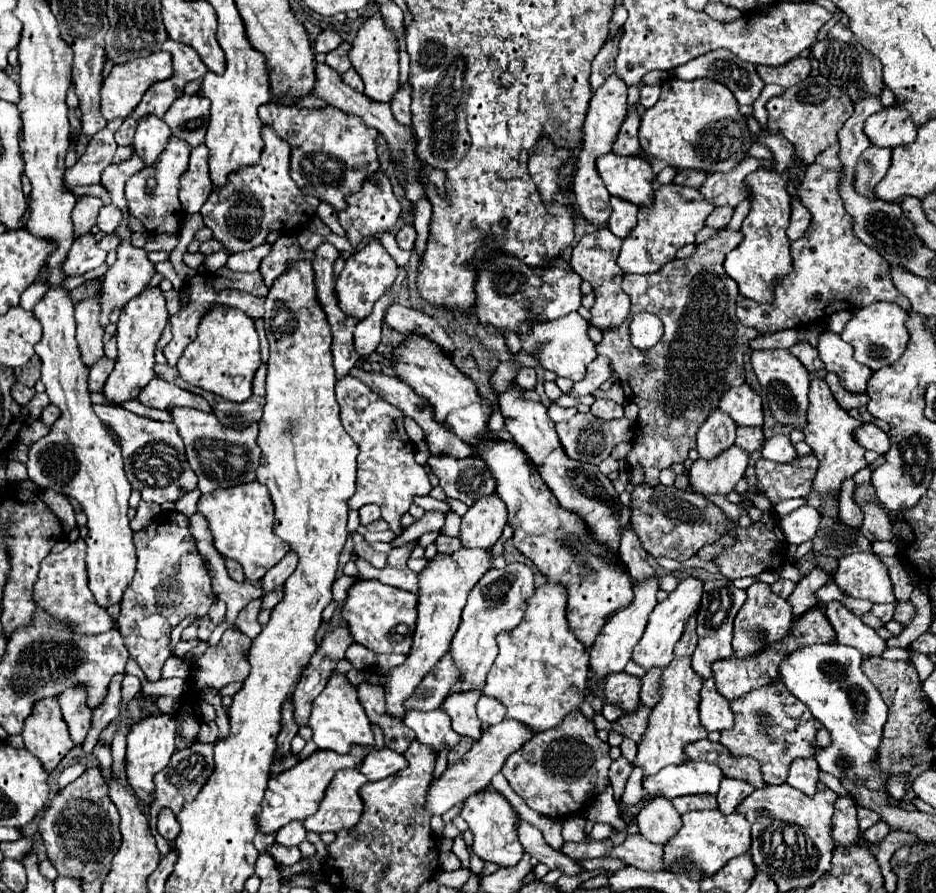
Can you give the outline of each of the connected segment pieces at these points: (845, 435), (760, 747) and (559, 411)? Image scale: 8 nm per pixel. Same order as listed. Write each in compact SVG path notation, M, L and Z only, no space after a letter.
M813 379L809 389L809 409L807 409L807 423L803 427L805 443L811 447L813 455L819 459L819 469L813 479L813 493L817 497L839 497L841 483L853 477L859 469L867 467L865 449L853 439L853 429L857 429L861 421L853 419L845 409L835 403L831 391L823 379Z
M781 681L771 683L771 687L761 687L743 695L743 699L731 701L735 715L735 727L721 733L721 745L725 745L733 755L747 755L761 763L763 777L769 785L779 785L787 779L787 771L793 759L813 757L815 747L815 719L811 711L795 699L783 687Z
M551 405L549 407L549 417L555 421L555 423L559 423L559 421L567 421L567 419L571 419L573 415L577 413L577 409L575 407L559 407L559 405Z

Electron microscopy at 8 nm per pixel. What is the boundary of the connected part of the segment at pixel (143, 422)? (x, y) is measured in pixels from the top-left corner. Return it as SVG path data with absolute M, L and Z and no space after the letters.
M95 405L93 409L95 409L95 415L121 437L127 479L133 489L141 491L143 501L151 501L151 503L159 503L159 505L165 501L175 503L185 493L189 493L197 487L197 475L191 471L191 467L187 463L183 439L179 437L179 431L173 423L145 419L145 417L129 413L121 407Z

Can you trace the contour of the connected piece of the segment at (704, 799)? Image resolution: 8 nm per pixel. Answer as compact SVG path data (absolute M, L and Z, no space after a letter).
M685 795L671 799L673 807L683 815L689 811L701 811L701 809L717 809L717 799L713 795Z

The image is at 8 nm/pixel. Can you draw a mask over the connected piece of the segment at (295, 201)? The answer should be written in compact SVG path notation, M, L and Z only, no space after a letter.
M267 125L261 135L265 141L261 161L255 167L245 167L231 175L225 187L213 189L201 209L203 223L213 231L213 239L217 239L229 253L249 251L263 245L271 231L291 233L293 229L297 231L299 227L305 227L305 221L315 217L319 205L319 199L305 197L289 177L291 149L287 143L283 143L283 139L279 139Z

